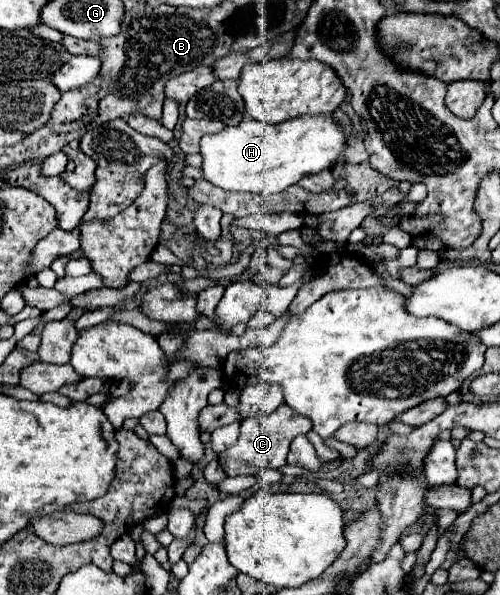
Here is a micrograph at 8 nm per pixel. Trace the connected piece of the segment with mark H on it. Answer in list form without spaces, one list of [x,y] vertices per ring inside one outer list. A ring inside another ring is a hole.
[[[331,115],[297,117],[281,125],[265,125],[255,117],[245,117],[235,127],[205,135],[199,141],[203,157],[203,179],[225,191],[249,191],[259,195],[281,193],[307,175],[329,169],[345,149],[345,135]]]

